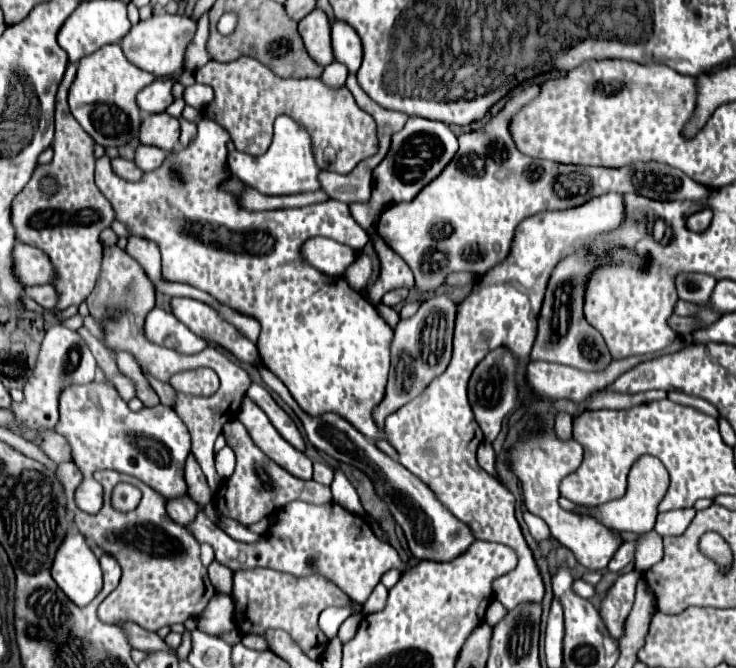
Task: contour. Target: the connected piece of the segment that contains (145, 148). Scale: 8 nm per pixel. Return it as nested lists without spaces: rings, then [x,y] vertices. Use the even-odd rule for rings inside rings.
[[[140,145],[136,149],[136,159],[134,163],[142,169],[142,171],[154,171],[162,165],[162,161],[166,159],[166,151],[164,149],[156,149],[150,145]]]

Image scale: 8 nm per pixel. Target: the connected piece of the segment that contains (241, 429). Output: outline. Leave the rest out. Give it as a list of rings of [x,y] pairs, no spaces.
[[[230,421],[224,425],[222,429],[228,447],[234,449],[236,453],[236,469],[234,475],[228,477],[220,489],[214,495],[214,503],[218,507],[218,511],[224,517],[236,519],[245,526],[250,523],[258,523],[264,517],[272,515],[274,511],[280,511],[284,505],[288,505],[290,501],[306,501],[310,505],[324,505],[332,501],[332,491],[328,485],[316,483],[316,481],[304,481],[298,479],[294,475],[290,475],[286,469],[282,469],[280,465],[276,465],[274,461],[270,461],[252,441],[252,437],[248,435],[246,427],[240,421]]]

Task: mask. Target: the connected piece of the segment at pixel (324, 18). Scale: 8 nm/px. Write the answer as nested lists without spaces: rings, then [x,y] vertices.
[[[314,9],[312,13],[308,13],[298,23],[298,33],[302,35],[304,45],[310,53],[310,57],[314,57],[314,61],[318,61],[324,67],[334,61],[332,37],[330,37],[330,19],[322,9]]]

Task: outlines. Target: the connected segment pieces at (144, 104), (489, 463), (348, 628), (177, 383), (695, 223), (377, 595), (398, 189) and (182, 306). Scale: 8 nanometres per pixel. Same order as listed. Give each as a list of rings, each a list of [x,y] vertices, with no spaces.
[[[156,79],[152,85],[142,89],[136,97],[140,111],[142,113],[162,113],[162,111],[166,111],[174,101],[172,85],[174,85],[172,79]]]
[[[484,441],[480,447],[478,447],[478,465],[488,471],[490,475],[496,477],[496,467],[494,467],[494,461],[496,461],[496,455],[494,455],[494,449],[492,449],[492,443]]]
[[[354,613],[354,615],[350,615],[350,617],[340,625],[338,637],[342,639],[342,643],[346,643],[348,639],[352,639],[352,635],[356,633],[358,623],[362,621],[362,617],[364,617],[364,613]]]
[[[198,367],[172,375],[170,385],[186,395],[212,395],[218,389],[218,375],[212,369]]]
[[[704,207],[702,211],[694,213],[694,217],[688,217],[688,227],[692,231],[704,231],[710,225],[710,221],[712,221],[712,213],[710,213],[710,209]]]
[[[380,583],[372,595],[368,597],[368,601],[362,605],[362,611],[368,615],[368,613],[378,613],[382,611],[382,607],[386,607],[386,599],[388,599],[388,589]]]
[[[410,117],[406,127],[392,137],[392,145],[384,161],[374,169],[374,189],[370,203],[350,205],[350,213],[355,221],[364,230],[372,233],[376,228],[380,211],[384,211],[394,203],[414,199],[448,165],[448,161],[454,157],[456,151],[458,151],[456,135],[448,129],[446,123],[422,117]]]
[[[172,299],[172,313],[190,327],[198,337],[208,343],[218,343],[234,353],[240,361],[256,363],[258,349],[246,335],[242,335],[232,323],[228,323],[216,309],[196,299]]]

